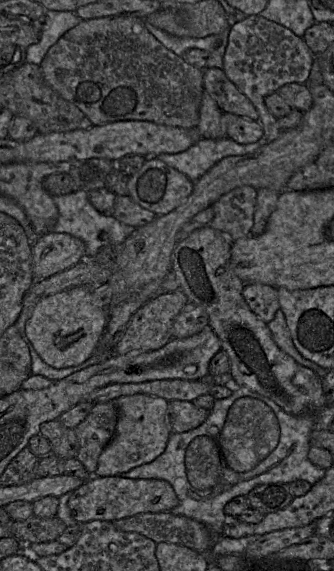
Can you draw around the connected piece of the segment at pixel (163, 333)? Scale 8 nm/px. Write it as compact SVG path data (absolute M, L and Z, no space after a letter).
M179 289L157 296L146 302L132 316L126 331L116 344L112 354L125 355L130 352L149 352L158 350L173 338L173 324L188 298Z

